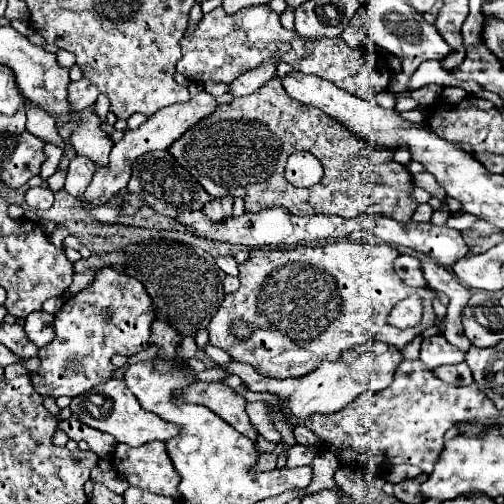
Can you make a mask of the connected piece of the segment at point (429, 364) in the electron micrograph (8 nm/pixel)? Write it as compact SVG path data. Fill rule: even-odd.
M431 336L431 338L425 338L421 342L419 360L425 364L425 368L433 370L433 368L443 366L443 364L459 364L459 362L465 360L465 354L455 350L445 340L445 336Z

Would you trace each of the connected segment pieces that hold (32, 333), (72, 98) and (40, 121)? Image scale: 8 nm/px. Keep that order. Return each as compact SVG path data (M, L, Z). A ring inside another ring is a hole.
M33 312L33 314L29 314L25 318L25 334L37 348L47 346L55 338L53 316L47 314L47 312Z
M81 78L79 82L75 82L73 86L69 86L69 116L73 118L77 112L85 110L87 106L91 106L99 96L99 90L85 78Z
M29 104L27 106L27 130L35 136L39 136L45 142L51 142L59 148L65 148L63 138L57 134L57 126L55 126L55 118L45 112L43 108L39 108L37 104Z

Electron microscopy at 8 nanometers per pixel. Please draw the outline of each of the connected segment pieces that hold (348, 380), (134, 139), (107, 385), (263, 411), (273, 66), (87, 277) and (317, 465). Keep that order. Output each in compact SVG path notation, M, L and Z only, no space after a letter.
M369 340L367 344L359 346L355 352L347 352L343 360L337 362L323 362L315 372L305 374L303 378L291 378L291 380L277 380L277 378L267 378L249 364L241 362L231 362L223 364L231 374L237 374L245 386L253 392L269 392L275 394L281 402L281 414L287 416L287 424L291 428L297 426L307 426L313 414L335 414L341 412L347 404L351 404L361 392L365 390L383 390L391 384L395 368L401 362L401 352L393 346L387 344L377 344L377 340Z
M203 90L197 96L193 96L189 102L161 108L159 112L155 112L155 116L151 116L137 130L125 130L125 136L113 146L113 150L109 154L109 164L97 168L97 172L95 172L89 188L85 190L83 198L89 200L91 204L103 204L103 202L107 202L113 194L117 194L119 190L123 190L127 186L129 176L131 176L131 164L137 160L137 156L141 156L145 152L151 152L151 150L167 150L175 140L179 140L179 136L183 136L183 132L187 132L189 128L193 128L195 124L199 124L199 120L203 120L209 114L213 114L217 106L219 104L217 104L215 96Z
M107 380L103 384L97 384L93 388L89 388L87 392L79 394L73 398L71 402L71 410L73 414L77 414L79 420L83 420L87 426L107 432L111 436L117 438L117 442L123 442L127 446L143 446L147 442L153 440L171 440L179 434L179 426L167 420L161 420L157 414L145 410L139 400L135 400L135 396L131 394L131 390L125 386L123 380Z
M253 402L253 404L247 404L247 414L251 418L251 424L257 428L257 432L269 440L269 442L281 442L281 434L275 430L275 424L273 424L273 414L269 410L269 406L265 402Z
M265 60L257 68L245 72L237 80L233 80L231 92L235 96L249 95L259 90L263 84L267 84L267 80L271 80L275 76L275 72L277 72L277 60Z
M87 270L87 272L83 272L83 274L75 274L73 284L67 288L67 294L69 294L69 296L75 296L79 290L83 290L83 288L93 280L95 272L97 272L97 270Z
M323 450L321 454L317 454L317 458L311 462L311 466L313 466L313 472L315 472L315 482L311 482L307 486L309 494L317 492L321 488L333 488L335 486L333 474L339 468L339 458L333 452Z

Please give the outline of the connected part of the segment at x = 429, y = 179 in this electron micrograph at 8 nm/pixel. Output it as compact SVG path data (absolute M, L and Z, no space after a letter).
M415 174L413 180L415 180L415 184L417 184L419 188L427 190L431 196L435 196L435 198L443 198L443 188L439 188L437 180L435 180L431 174Z

